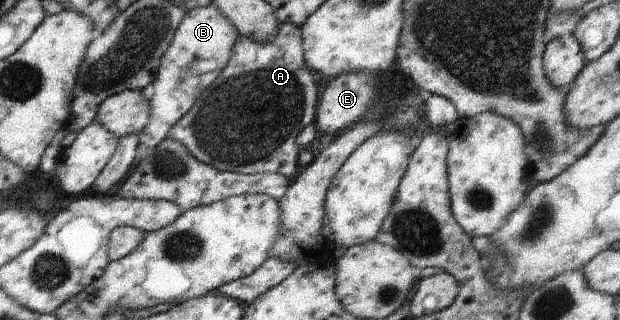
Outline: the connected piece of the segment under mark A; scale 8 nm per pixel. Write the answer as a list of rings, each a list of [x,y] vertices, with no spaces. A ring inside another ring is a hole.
[[[282,22],[278,27],[276,36],[269,42],[256,42],[254,39],[239,36],[232,49],[231,57],[227,65],[221,70],[219,77],[207,88],[201,92],[201,95],[196,99],[193,107],[169,130],[168,137],[178,141],[185,146],[195,159],[198,159],[204,164],[212,165],[215,169],[222,172],[239,172],[242,174],[262,174],[265,172],[275,172],[287,176],[290,183],[297,177],[301,167],[298,163],[298,155],[300,154],[299,147],[296,145],[296,139],[301,130],[309,124],[315,124],[315,114],[317,102],[319,99],[319,89],[317,83],[313,79],[313,72],[306,64],[304,58],[304,49],[302,48],[302,37],[300,27],[296,25]]]

